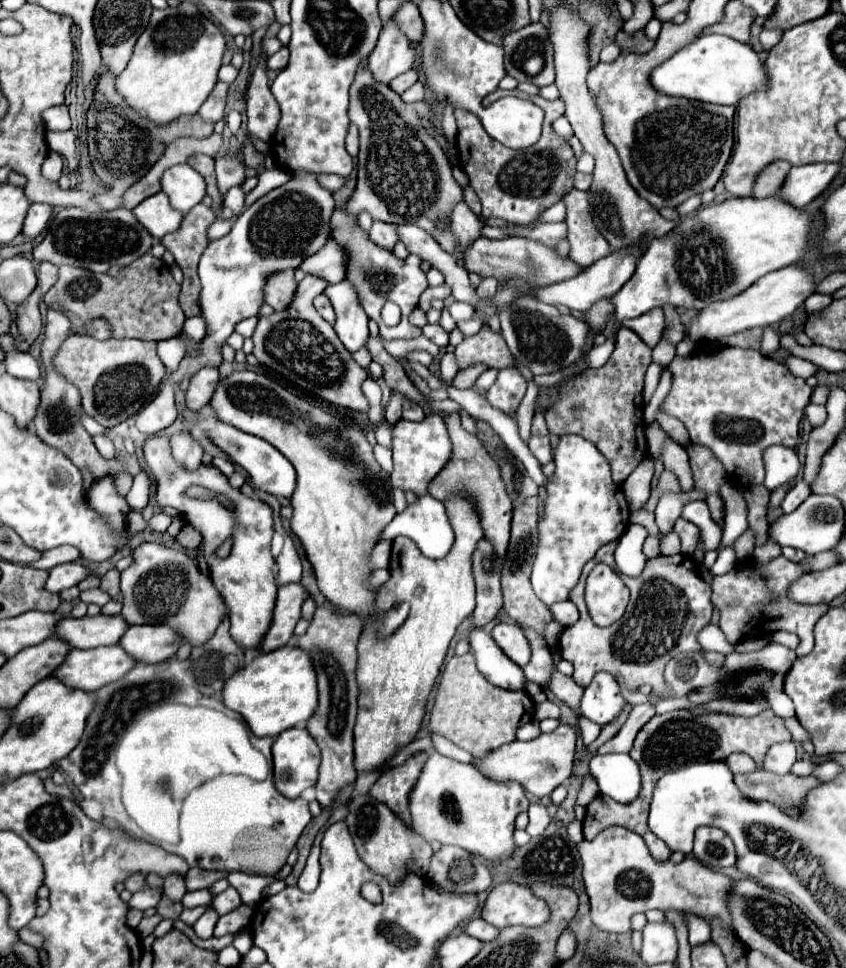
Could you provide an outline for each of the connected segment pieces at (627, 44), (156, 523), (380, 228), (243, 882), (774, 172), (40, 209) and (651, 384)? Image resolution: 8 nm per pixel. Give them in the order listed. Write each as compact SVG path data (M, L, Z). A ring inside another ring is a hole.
M639 29L637 31L637 35L633 37L633 41L631 41L631 37L627 39L625 37L625 33L621 31L619 35L617 35L617 43L621 45L621 49L625 49L625 51L633 51L633 53L647 53L649 49L653 49L653 39L649 39L647 35L645 35L645 31L643 29Z
M160 512L148 522L148 526L155 532L165 532L171 524L172 519L166 513Z
M373 221L373 227L371 227L371 239L385 247L385 249L393 249L393 245L397 243L397 227L395 225L389 225L389 223L379 223L379 221Z
M231 871L225 877L229 881L231 887L235 887L241 895L241 901L245 905L257 905L263 897L263 889L269 887L271 883L275 883L279 877L257 877L257 875L249 875L249 873L241 873L241 871Z
M773 161L769 163L757 177L753 183L753 197L771 197L779 191L787 171L791 169L791 165L787 161Z
M33 203L31 207L29 207L29 213L27 213L27 217L25 217L25 225L23 225L23 235L25 237L31 237L31 239L35 239L43 229L45 229L45 225L47 225L47 221L49 221L49 217L51 217L51 205L45 205L45 203Z
M649 365L644 380L643 400L645 403L649 402L653 391L656 390L657 383L659 383L659 373L661 373L661 367L659 365Z

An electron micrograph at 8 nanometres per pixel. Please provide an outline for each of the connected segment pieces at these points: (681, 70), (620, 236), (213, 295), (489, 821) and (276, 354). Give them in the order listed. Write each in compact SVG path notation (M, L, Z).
M701 35L657 65L651 71L649 81L653 89L669 97L685 97L715 105L737 105L737 101L747 93L765 89L767 73L759 55L749 45L725 35Z
M557 1L557 5L549 7L547 31L549 31L549 41L553 45L553 57L555 57L555 73L557 73L555 85L559 89L561 101L565 101L565 117L571 123L575 137L579 137L585 151L591 153L595 159L593 183L587 195L591 197L589 201L591 217L593 217L597 231L607 239L607 243L613 249L629 247L637 243L645 233L653 233L655 237L669 233L675 227L675 223L663 219L659 211L653 209L653 205L649 205L649 201L645 201L643 197L637 197L637 191L629 185L625 177L617 151L605 137L601 111L597 109L595 97L587 89L587 73L591 69L589 53L579 53L579 45L585 45L589 51L591 25L583 21L581 15L577 15L577 11L573 9L569 1Z
M293 171L291 179L285 185L269 191L265 197L257 199L251 207L247 207L235 219L233 229L225 237L209 243L209 247L205 249L205 253L199 261L199 279L201 279L199 307L201 307L201 317L207 323L207 335L199 341L197 355L185 355L183 357L179 369L175 371L175 373L179 373L179 377L175 377L177 383L181 383L183 379L189 379L191 375L195 375L203 367L215 367L217 369L223 363L221 347L227 343L229 335L235 331L235 325L247 317L255 317L259 307L263 305L265 279L271 273L277 273L281 269L289 269L289 267L297 269L305 257L313 255L315 251L319 251L327 243L329 219L331 219L333 209L335 209L333 195L315 181L313 173Z
M431 753L417 785L411 791L409 797L409 809L411 809L411 825L417 833L421 833L427 841L439 841L441 845L457 845L467 849L469 853L483 857L487 861L505 861L515 851L513 831L515 831L515 817L521 811L527 811L529 801L525 797L525 791L517 783L495 783L485 779L473 765L459 763L455 759L443 757L439 753Z
M305 275L285 311L273 311L271 315L259 319L259 325L253 333L253 355L259 363L275 369L305 391L337 407L365 413L369 411L369 401L363 395L361 385L367 379L367 371L353 361L351 353L339 341L335 329L313 307L313 299L323 293L325 287L327 281Z

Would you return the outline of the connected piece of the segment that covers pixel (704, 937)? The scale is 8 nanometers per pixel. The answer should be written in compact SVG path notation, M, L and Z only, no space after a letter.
M687 917L689 919L689 943L691 947L697 947L697 945L705 945L711 941L711 929L709 929L709 923L701 917Z

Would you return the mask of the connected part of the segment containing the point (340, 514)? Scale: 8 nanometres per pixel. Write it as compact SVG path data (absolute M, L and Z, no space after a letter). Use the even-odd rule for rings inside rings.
M249 369L221 379L209 405L219 421L265 439L291 461L297 471L297 487L291 495L291 531L305 549L321 593L333 605L367 621L373 615L375 601L375 589L365 583L371 575L369 553L379 533L395 517L395 507L391 481L375 461L363 429L337 421L269 377Z

